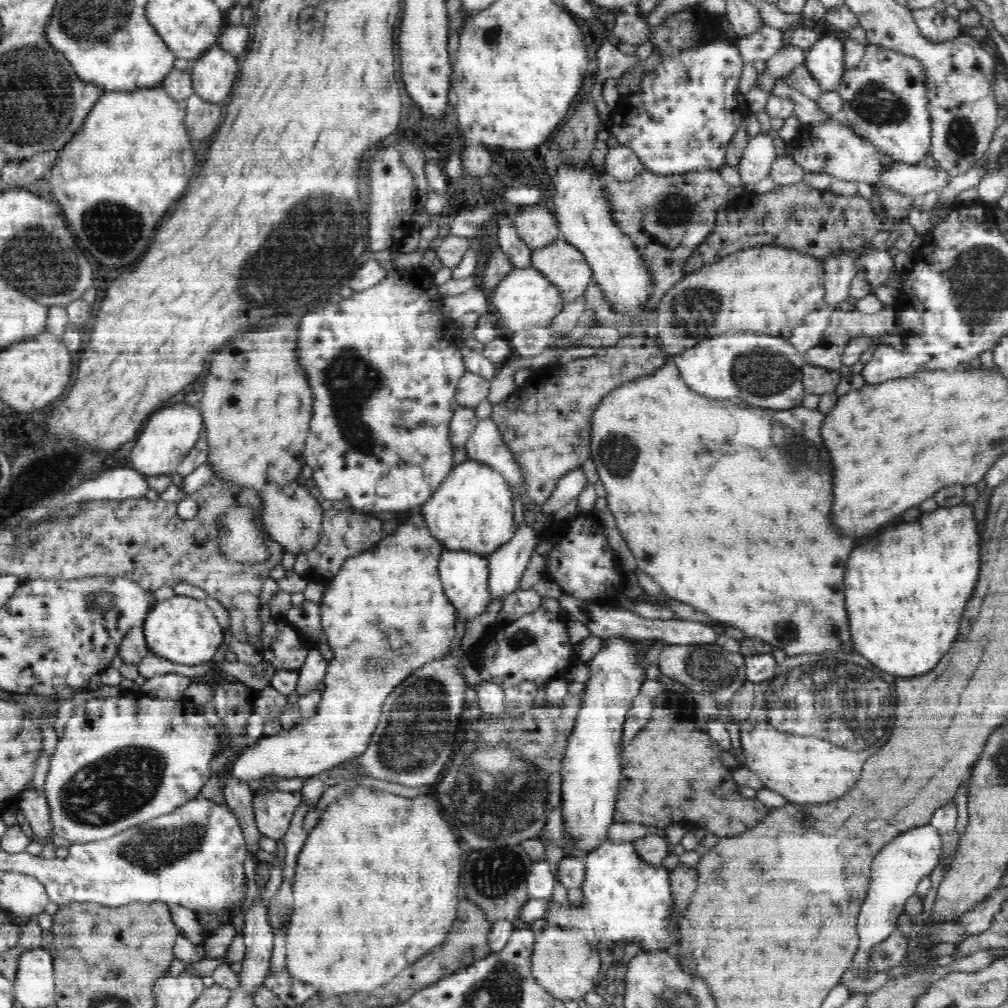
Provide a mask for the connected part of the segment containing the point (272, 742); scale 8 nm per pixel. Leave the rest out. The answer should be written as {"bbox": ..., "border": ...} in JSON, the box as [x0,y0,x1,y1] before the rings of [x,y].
{"bbox":[217,508,457,790],"border":[[[420,508],[418,512],[412,510],[408,520],[399,524],[395,534],[384,536],[372,552],[362,552],[348,558],[333,580],[326,582],[324,597],[319,605],[320,618],[333,658],[328,662],[322,682],[325,689],[321,691],[318,710],[314,716],[302,719],[291,730],[282,730],[277,736],[263,736],[240,750],[230,770],[217,776],[222,790],[230,777],[250,784],[259,783],[266,776],[307,779],[362,754],[369,747],[378,727],[386,697],[423,664],[450,650],[456,632],[457,608],[445,596],[439,575],[439,560],[445,546],[431,534]]]}

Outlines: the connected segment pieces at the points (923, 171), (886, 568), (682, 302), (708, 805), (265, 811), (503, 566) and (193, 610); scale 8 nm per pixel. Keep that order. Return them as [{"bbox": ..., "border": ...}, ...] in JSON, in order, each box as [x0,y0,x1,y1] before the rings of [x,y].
[{"bbox":[880,162,952,196],"border":[[[896,162],[880,176],[880,186],[893,188],[906,196],[918,196],[927,192],[938,192],[948,186],[952,178],[940,167],[928,167],[923,162],[913,166],[906,162]]]},{"bbox":[846,502,981,679],"border":[[[966,502],[954,505],[948,508],[938,508],[932,513],[922,514],[919,516],[918,522],[908,522],[896,527],[896,530],[890,530],[886,534],[880,534],[878,538],[866,542],[864,546],[854,550],[854,556],[850,556],[848,564],[846,564],[846,608],[850,612],[850,632],[854,636],[854,648],[856,652],[860,652],[866,660],[870,660],[872,664],[876,664],[878,668],[882,668],[888,675],[897,679],[899,677],[912,677],[918,674],[924,674],[933,669],[938,661],[950,650],[952,642],[956,640],[958,632],[958,622],[962,616],[962,608],[964,608],[964,600],[968,602],[972,598],[972,592],[976,588],[978,582],[978,574],[980,574],[980,550],[981,550],[981,523],[976,520],[976,513],[973,505]]]},{"bbox":[656,245,825,358],"border":[[[761,245],[742,249],[692,272],[675,284],[656,306],[658,344],[672,358],[701,340],[746,330],[788,339],[804,318],[825,306],[822,261],[798,249]]]},{"bbox":[615,692,770,838],"border":[[[664,692],[654,697],[654,710],[646,727],[623,750],[622,780],[620,782],[620,799],[617,801],[615,822],[628,824],[638,822],[646,827],[655,826],[665,828],[680,822],[700,822],[708,832],[717,838],[740,836],[742,832],[754,828],[756,824],[766,818],[770,812],[763,802],[757,798],[742,798],[736,794],[736,781],[732,777],[732,770],[724,767],[719,754],[720,748],[708,733],[708,721],[719,720],[721,711],[719,701],[709,694],[695,694],[689,702],[685,698],[686,692]]]},{"bbox":[253,791,302,839],"border":[[[278,791],[273,795],[253,796],[254,820],[261,836],[282,839],[287,832],[294,810],[302,804],[302,791]]]},{"bbox":[488,523,541,601],"border":[[[524,523],[523,526],[516,530],[514,536],[503,544],[489,559],[489,581],[488,581],[488,601],[489,596],[494,598],[508,597],[519,588],[520,578],[526,572],[530,557],[534,554],[536,545],[541,540],[541,532],[536,533],[532,528],[529,528]]]},{"bbox":[144,596,225,667],"border":[[[174,596],[157,602],[144,620],[144,634],[151,653],[191,667],[208,665],[224,642],[225,631],[204,600]]]}]

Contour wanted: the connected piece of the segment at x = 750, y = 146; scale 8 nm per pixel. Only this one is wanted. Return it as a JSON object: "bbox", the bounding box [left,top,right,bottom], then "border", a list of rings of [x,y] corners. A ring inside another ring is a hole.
{"bbox":[737,132,777,190],"border":[[[759,132],[750,138],[737,164],[743,186],[748,190],[752,185],[769,176],[777,159],[774,139],[766,132]]]}

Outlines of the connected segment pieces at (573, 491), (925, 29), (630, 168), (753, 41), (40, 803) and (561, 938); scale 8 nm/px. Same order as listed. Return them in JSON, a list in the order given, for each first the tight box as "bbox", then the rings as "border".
[{"bbox":[542,467,589,518],"border":[[[580,467],[568,472],[558,482],[557,491],[553,493],[553,496],[542,504],[542,513],[554,518],[558,509],[564,508],[563,506],[569,500],[576,499],[587,485],[589,483],[585,471]]]},{"bbox":[912,7,964,41],"border":[[[934,7],[912,11],[914,23],[918,25],[920,33],[930,41],[946,41],[964,34],[959,20],[948,16],[944,10],[936,10]]]},{"bbox":[604,144,645,182],"border":[[[620,144],[608,149],[604,163],[608,176],[620,182],[630,182],[645,171],[638,155],[628,146]]]},{"bbox":[737,24,784,65],"border":[[[764,24],[758,33],[741,36],[737,46],[745,65],[758,60],[767,61],[784,47],[783,32]]]},{"bbox":[18,785,52,846],"border":[[[30,785],[22,791],[21,800],[18,802],[18,810],[22,811],[28,820],[34,834],[35,840],[42,846],[50,844],[52,838],[52,821],[50,821],[50,805],[46,800],[45,793],[39,792]]]},{"bbox":[531,925,601,1001],"border":[[[548,925],[536,936],[531,957],[533,978],[560,1001],[583,1000],[596,986],[594,978],[601,972],[599,952],[589,945],[585,934],[577,929],[562,929],[559,925]]]}]

